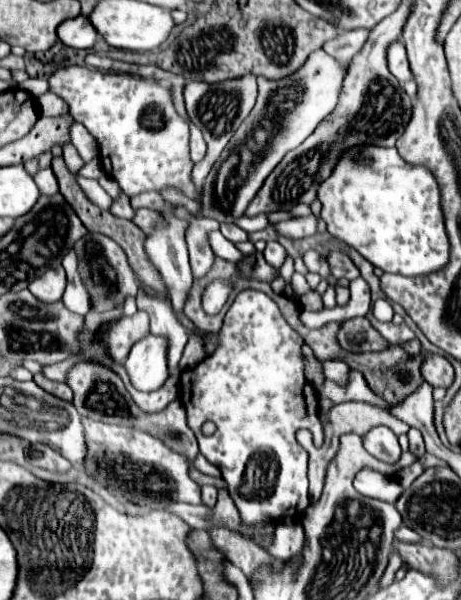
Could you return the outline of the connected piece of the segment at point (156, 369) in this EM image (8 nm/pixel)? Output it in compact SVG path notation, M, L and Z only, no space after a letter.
M147 336L137 342L129 358L125 360L125 370L131 384L141 392L153 392L161 388L169 376L165 362L165 338Z

